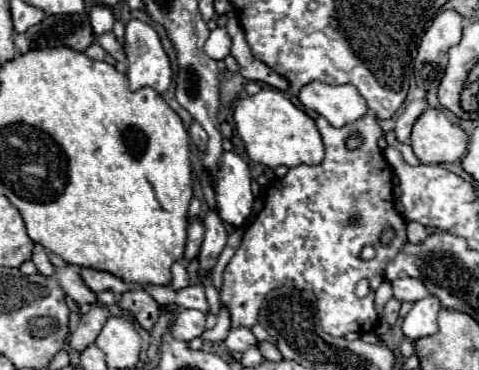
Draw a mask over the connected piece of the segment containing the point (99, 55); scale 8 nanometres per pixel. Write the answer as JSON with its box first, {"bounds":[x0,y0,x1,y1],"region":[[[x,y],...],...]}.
{"bounds":[86,42,116,64],"region":[[[98,42],[92,44],[92,46],[86,50],[86,56],[94,58],[94,60],[104,60],[104,62],[108,62],[108,64],[116,64],[116,60],[114,60],[108,52],[104,52],[104,48],[100,48]]]}

